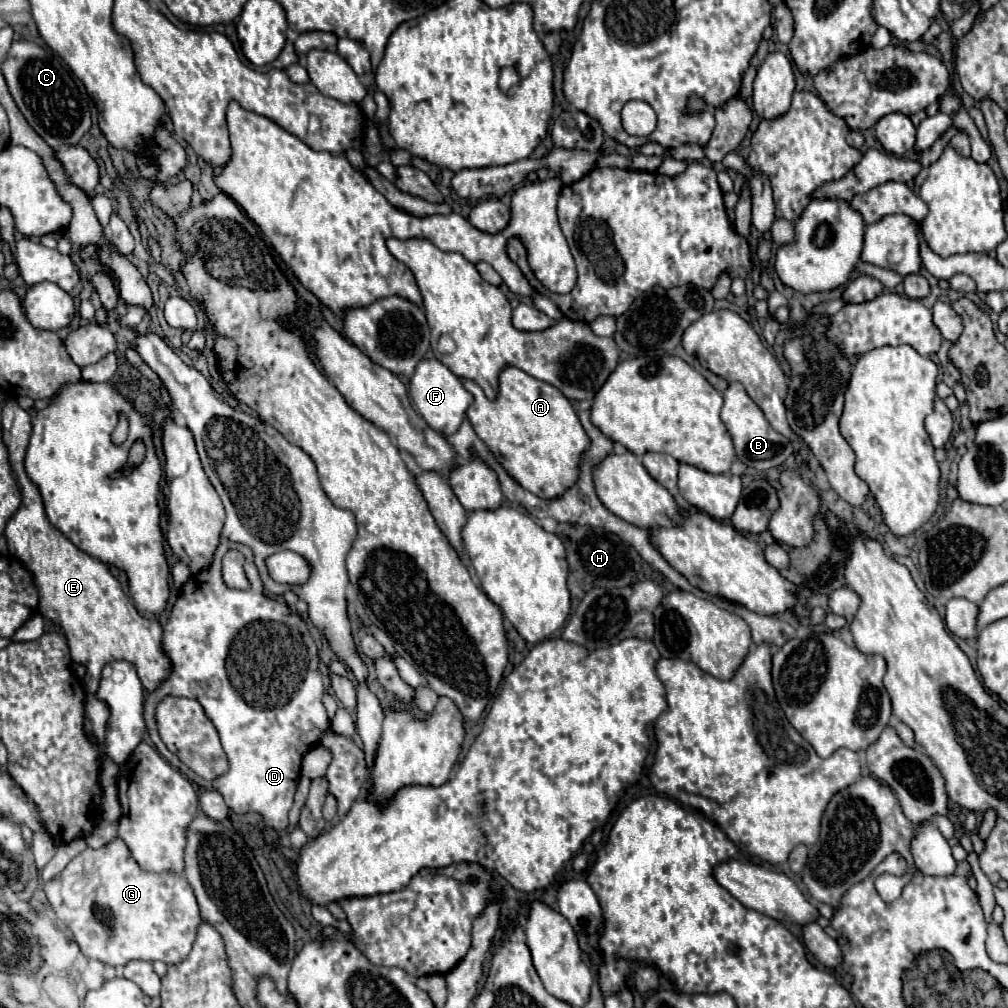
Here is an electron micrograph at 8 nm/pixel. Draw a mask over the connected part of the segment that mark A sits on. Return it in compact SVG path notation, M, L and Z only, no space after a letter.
M507 366L501 376L499 376L499 394L497 400L487 400L483 390L471 382L465 380L465 388L473 394L475 402L473 406L469 406L467 416L477 432L477 436L493 450L493 454L497 456L497 460L501 462L501 466L529 492L537 494L539 498L545 500L553 500L553 498L561 498L573 484L577 484L579 480L579 464L581 464L581 456L583 452L591 446L591 440L587 436L587 432L583 430L571 402L551 384L541 382L529 374L525 374L519 368Z

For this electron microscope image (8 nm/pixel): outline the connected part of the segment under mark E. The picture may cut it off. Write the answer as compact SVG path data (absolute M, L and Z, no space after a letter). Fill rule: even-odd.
M11 398L5 400L1 416L3 440L9 448L11 468L23 494L21 508L7 522L5 536L9 544L9 554L19 560L33 576L35 588L39 592L39 614L61 624L61 628L65 630L73 662L87 668L83 682L89 694L97 692L103 666L115 660L131 662L143 688L147 692L157 690L159 684L165 682L171 674L171 662L161 648L161 624L157 620L143 618L135 610L117 578L101 560L81 552L69 538L65 538L57 528L51 526L45 516L41 494L25 474L23 466L31 438L31 416Z

